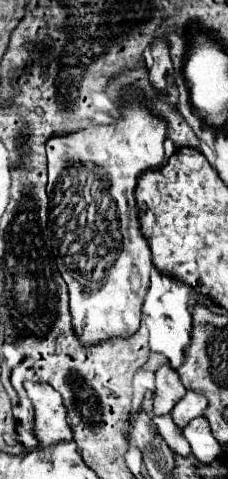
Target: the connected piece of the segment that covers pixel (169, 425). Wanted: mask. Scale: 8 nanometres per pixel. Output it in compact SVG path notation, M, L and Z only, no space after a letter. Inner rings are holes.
M169 415L154 416L151 421L156 425L159 434L165 439L170 449L182 457L191 454L191 447Z

